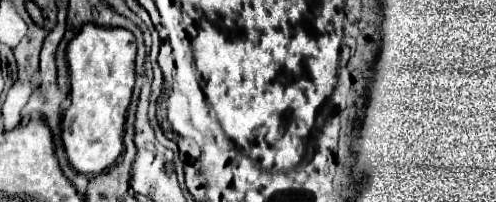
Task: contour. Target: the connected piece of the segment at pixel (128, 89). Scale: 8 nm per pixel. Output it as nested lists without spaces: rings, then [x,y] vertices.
[[[85,23],[81,31],[67,45],[67,65],[69,65],[69,99],[71,105],[63,115],[63,145],[67,151],[69,163],[75,171],[83,175],[99,175],[109,165],[117,161],[123,153],[123,123],[125,111],[131,101],[133,85],[135,85],[135,37],[131,31],[113,27],[105,29],[95,23]]]

